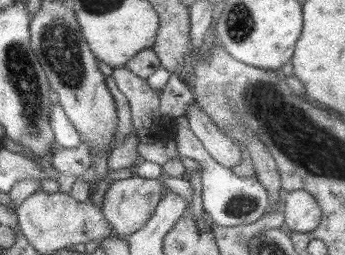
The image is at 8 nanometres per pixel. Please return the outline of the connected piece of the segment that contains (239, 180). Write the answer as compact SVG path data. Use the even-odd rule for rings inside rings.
M184 116L175 117L177 150L183 156L196 160L201 166L202 176L202 201L204 211L213 219L214 224L219 226L241 226L251 224L267 212L270 200L265 188L256 177L239 177L232 169L219 164L204 149L202 142L189 128L188 120Z

